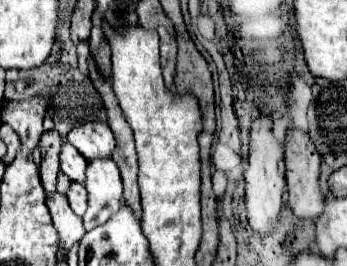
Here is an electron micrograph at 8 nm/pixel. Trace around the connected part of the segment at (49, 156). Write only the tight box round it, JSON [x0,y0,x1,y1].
[39,129,63,193]

